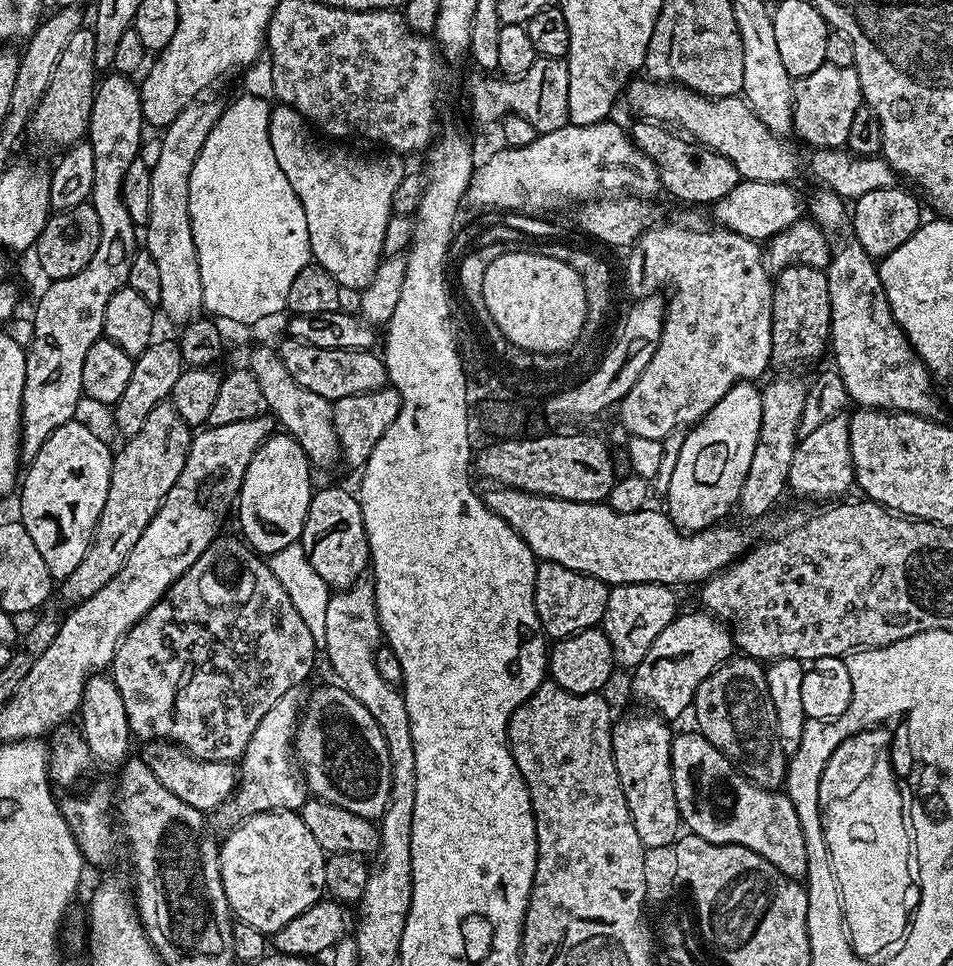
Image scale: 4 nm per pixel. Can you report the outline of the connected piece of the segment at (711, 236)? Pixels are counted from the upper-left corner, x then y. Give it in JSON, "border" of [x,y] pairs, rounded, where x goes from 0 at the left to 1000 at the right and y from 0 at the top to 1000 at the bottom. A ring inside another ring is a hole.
{"border":[[[688,232],[677,236],[675,242],[667,247],[667,252],[662,254],[659,265],[659,286],[663,290],[672,290],[676,300],[688,300],[692,294],[705,294],[705,307],[702,305],[697,320],[697,336],[693,353],[688,355],[686,371],[682,371],[682,376],[678,378],[678,383],[661,400],[658,408],[652,412],[648,425],[651,425],[651,439],[659,446],[660,452],[686,453],[695,457],[705,447],[712,447],[719,441],[725,441],[748,422],[772,398],[792,394],[792,389],[801,387],[810,377],[810,296],[811,287],[808,285],[808,278],[804,272],[804,261],[794,249],[783,246],[765,236],[746,234],[747,236],[725,236],[722,232]]]}

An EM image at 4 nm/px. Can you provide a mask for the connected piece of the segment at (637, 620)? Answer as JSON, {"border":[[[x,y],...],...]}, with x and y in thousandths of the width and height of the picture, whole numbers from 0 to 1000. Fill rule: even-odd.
{"border":[[[648,605],[639,612],[632,649],[640,660],[642,676],[653,693],[665,694],[678,681],[678,673],[711,637],[709,617],[699,605]]]}

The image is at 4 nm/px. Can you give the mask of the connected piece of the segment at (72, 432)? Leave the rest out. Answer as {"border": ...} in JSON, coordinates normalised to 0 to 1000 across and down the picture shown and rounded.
{"border":[[[80,438],[61,441],[48,453],[44,466],[28,481],[19,505],[20,541],[36,557],[48,590],[52,590],[59,602],[78,594],[86,578],[90,578],[107,524],[111,524],[111,507],[115,507],[119,465],[113,465],[112,458],[103,448]]]}

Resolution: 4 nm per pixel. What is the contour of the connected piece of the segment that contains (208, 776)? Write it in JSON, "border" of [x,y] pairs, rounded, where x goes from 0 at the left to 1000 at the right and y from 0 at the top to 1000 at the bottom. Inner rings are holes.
{"border":[[[155,768],[150,771],[149,785],[157,793],[157,797],[178,818],[178,822],[187,822],[191,830],[204,834],[209,841],[221,842],[221,836],[238,833],[250,811],[250,795],[247,790],[237,787],[210,787],[194,778],[187,770],[179,768]]]}

